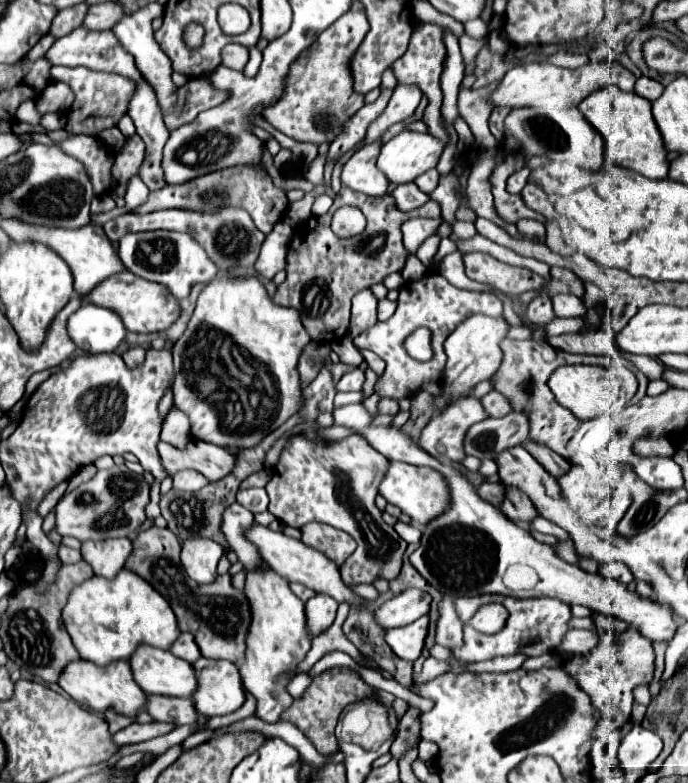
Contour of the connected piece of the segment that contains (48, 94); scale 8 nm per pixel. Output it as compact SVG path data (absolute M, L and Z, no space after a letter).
M53 82L37 98L37 110L41 114L47 114L47 112L65 112L67 106L71 104L71 100L73 100L73 90L69 90L67 84Z

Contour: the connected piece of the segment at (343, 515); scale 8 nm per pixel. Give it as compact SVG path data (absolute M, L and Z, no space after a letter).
M359 434L347 436L329 446L313 444L303 436L293 436L281 452L271 480L265 486L269 512L293 528L301 528L315 520L351 534L357 542L353 562L339 566L341 578L349 586L373 584L377 578L391 582L401 572L407 542L383 522L381 510L375 506L377 488L387 466L389 460Z

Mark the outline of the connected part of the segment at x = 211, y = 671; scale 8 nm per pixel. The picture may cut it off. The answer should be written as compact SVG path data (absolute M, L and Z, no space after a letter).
M199 658L191 666L197 678L197 688L191 700L199 714L207 718L223 716L245 702L241 676L235 664L227 660Z

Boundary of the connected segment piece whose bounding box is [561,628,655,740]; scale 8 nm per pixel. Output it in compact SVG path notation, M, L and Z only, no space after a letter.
M627 628L619 636L603 634L599 638L601 642L591 652L577 654L561 662L563 670L591 698L591 704L597 710L597 726L591 734L591 738L595 740L601 736L609 736L613 730L629 722L631 706L633 706L633 688L641 684L649 684L653 680L653 670L655 670L653 646L643 636L639 636L637 630Z

